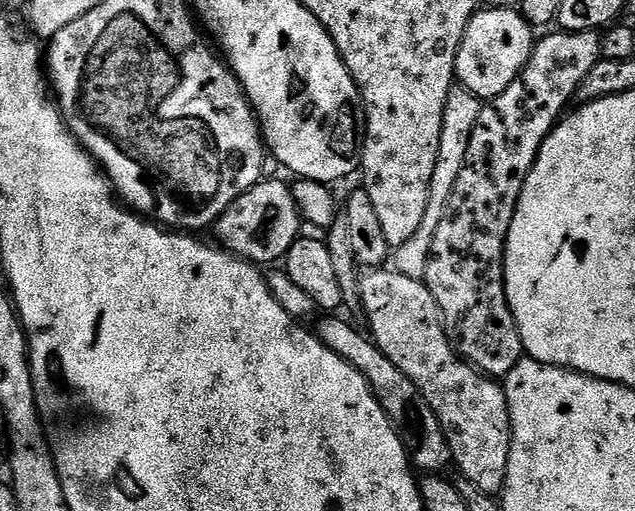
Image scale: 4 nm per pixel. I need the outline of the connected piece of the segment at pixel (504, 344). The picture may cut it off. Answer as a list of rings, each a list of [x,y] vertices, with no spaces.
[[[556,29],[548,34],[552,33],[533,46],[530,61],[522,73],[518,73],[518,77],[506,85],[506,93],[498,93],[498,97],[487,100],[481,106],[478,125],[474,125],[474,134],[470,136],[470,149],[466,149],[462,173],[458,173],[454,193],[450,193],[450,201],[446,205],[446,217],[442,217],[438,233],[434,233],[434,249],[422,281],[430,293],[434,293],[440,318],[444,320],[444,332],[460,358],[497,381],[503,380],[526,355],[504,288],[504,254],[510,225],[522,197],[522,185],[526,185],[526,177],[532,172],[544,138],[569,110],[568,102],[576,99],[576,91],[582,81],[602,58],[600,31]]]

